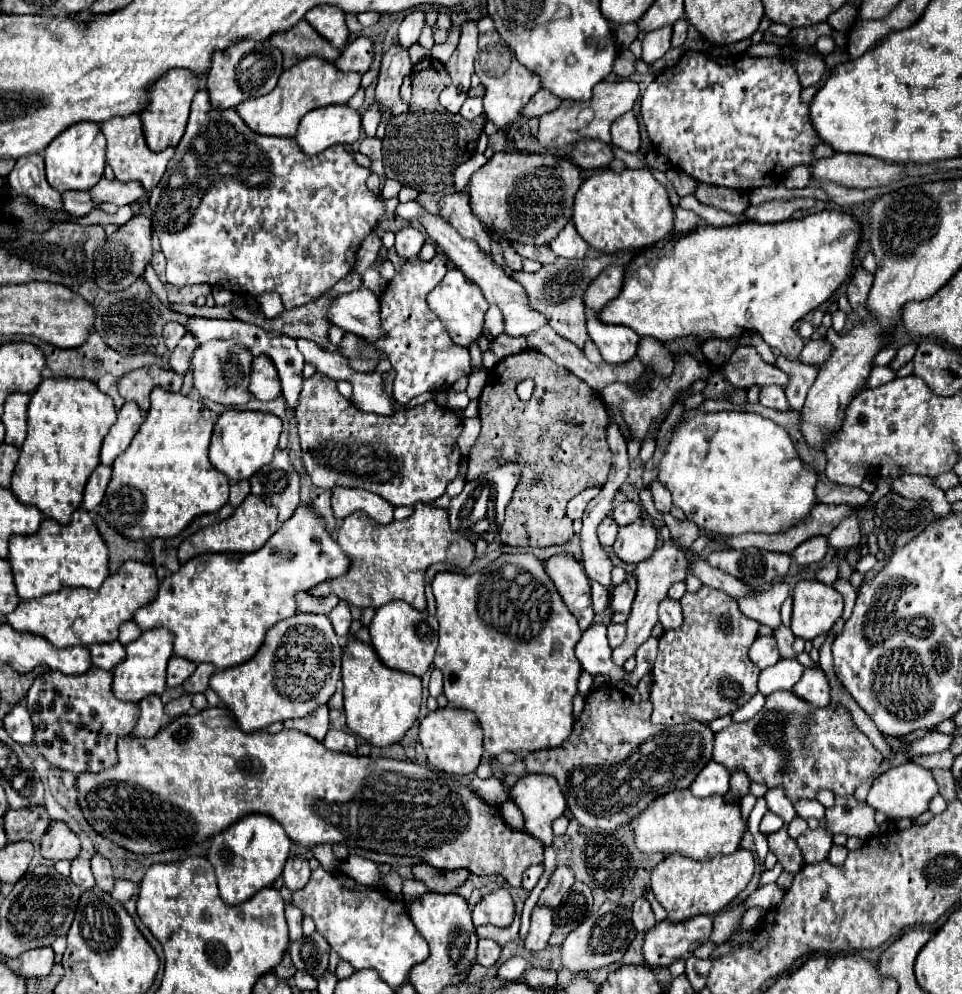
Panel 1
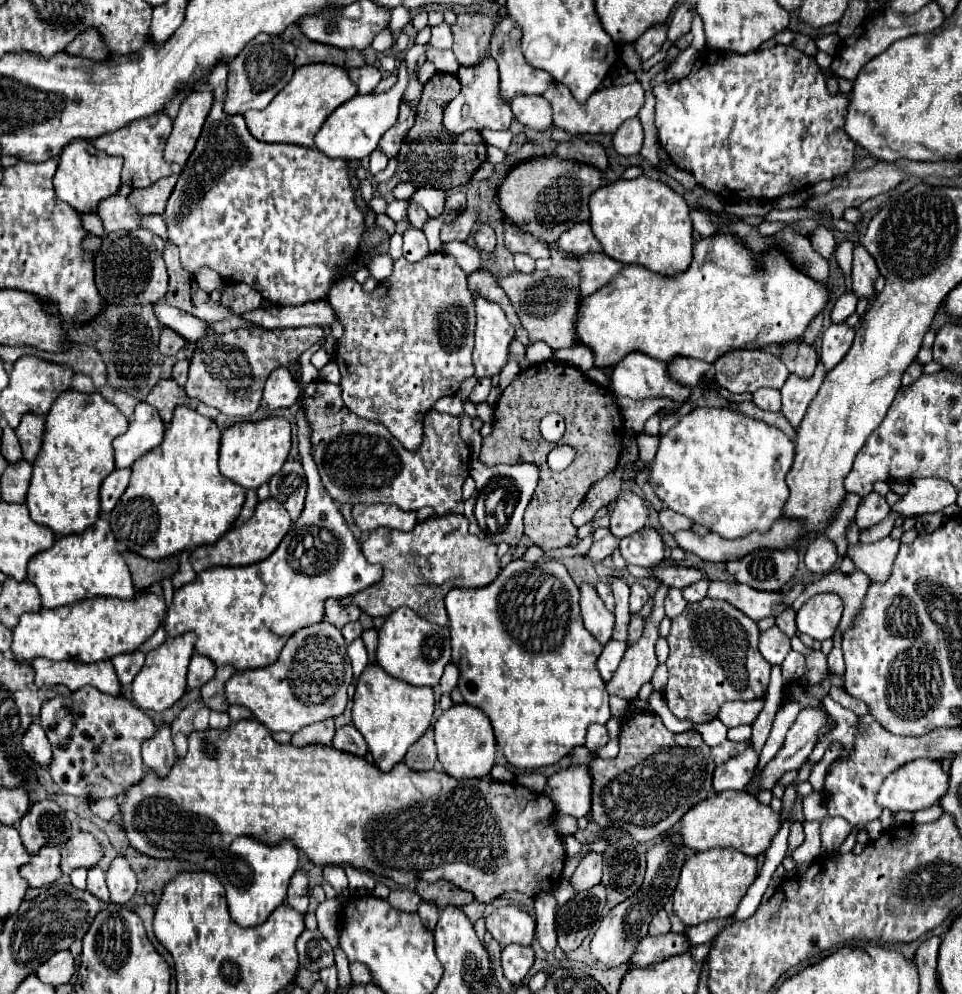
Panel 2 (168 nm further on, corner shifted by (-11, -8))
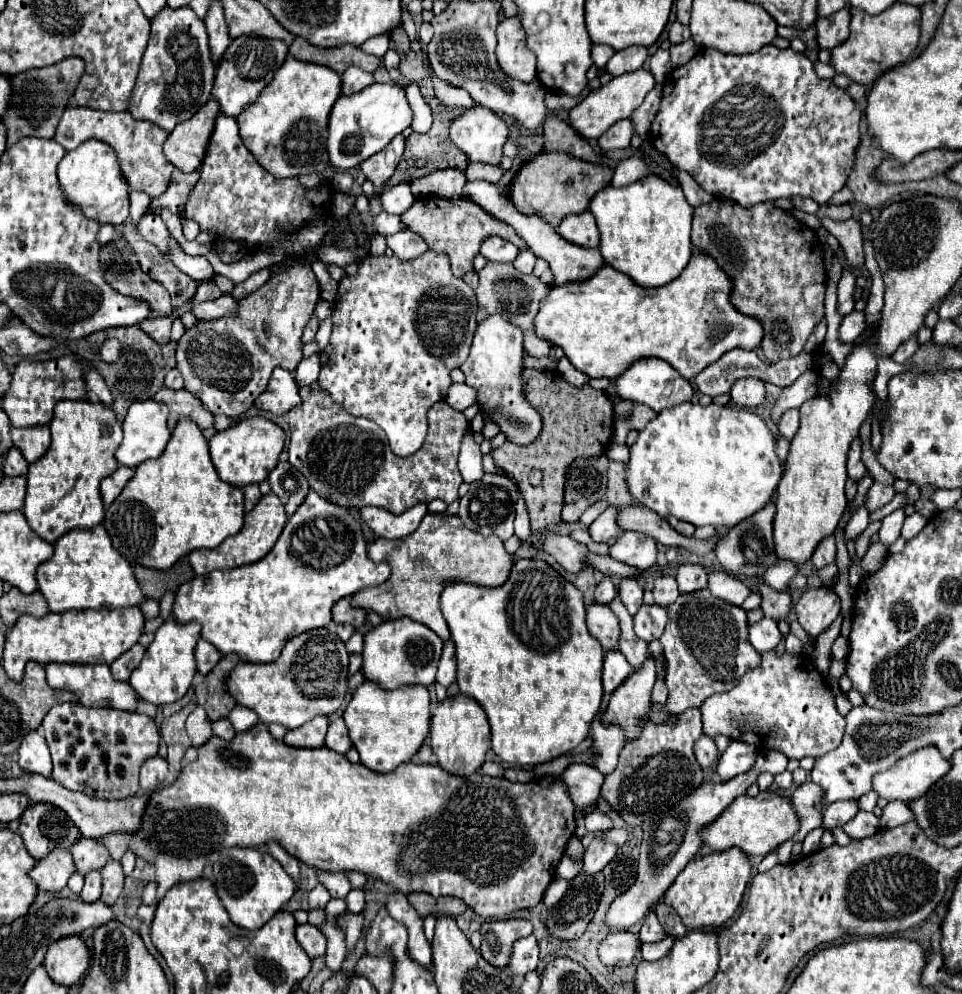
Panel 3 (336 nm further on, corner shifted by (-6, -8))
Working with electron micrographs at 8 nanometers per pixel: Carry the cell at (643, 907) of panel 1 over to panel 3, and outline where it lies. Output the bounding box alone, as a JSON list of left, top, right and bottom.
[640,912,666,942]

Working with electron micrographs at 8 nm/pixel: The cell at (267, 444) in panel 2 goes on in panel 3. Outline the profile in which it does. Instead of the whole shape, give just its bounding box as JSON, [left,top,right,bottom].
[208,416,284,488]

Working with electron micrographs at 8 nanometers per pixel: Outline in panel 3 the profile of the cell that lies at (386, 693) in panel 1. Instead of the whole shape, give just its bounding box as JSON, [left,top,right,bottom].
[344,682,430,772]

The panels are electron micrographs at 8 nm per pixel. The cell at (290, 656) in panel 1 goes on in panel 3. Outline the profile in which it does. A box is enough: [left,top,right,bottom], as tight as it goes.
[230,628,348,730]

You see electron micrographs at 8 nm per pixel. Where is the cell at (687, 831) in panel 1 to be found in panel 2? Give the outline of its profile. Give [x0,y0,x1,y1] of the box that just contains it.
[677,792,781,856]

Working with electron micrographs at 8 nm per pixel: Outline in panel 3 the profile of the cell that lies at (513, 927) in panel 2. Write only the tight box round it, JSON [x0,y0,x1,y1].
[480,920,532,968]

